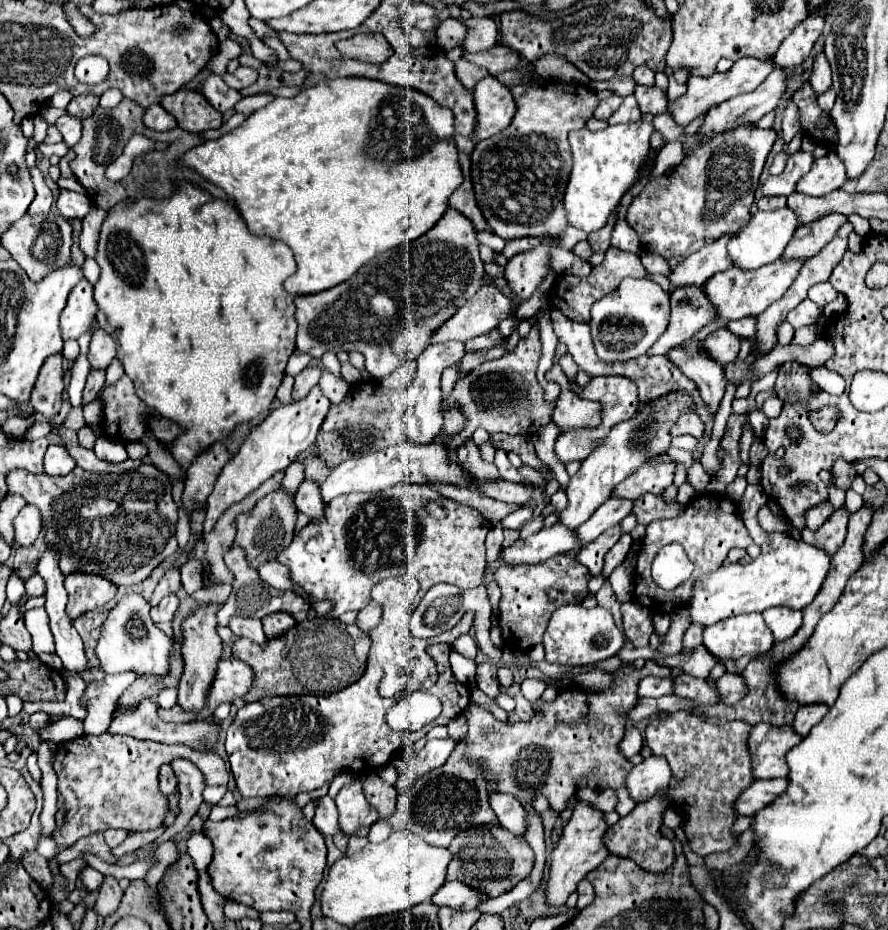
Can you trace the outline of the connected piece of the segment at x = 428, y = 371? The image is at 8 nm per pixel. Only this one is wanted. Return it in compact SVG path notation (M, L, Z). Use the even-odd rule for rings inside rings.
M442 342L442 344L432 344L428 346L420 356L418 356L418 370L414 382L406 388L404 392L404 402L406 402L406 434L408 440L414 444L432 444L436 442L436 436L442 428L442 414L440 414L440 376L442 372L458 362L466 354L462 342Z

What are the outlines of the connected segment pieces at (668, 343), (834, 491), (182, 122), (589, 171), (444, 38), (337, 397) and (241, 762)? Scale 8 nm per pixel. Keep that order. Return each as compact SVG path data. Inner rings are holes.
M676 288L670 292L670 302L670 324L660 340L650 348L650 356L666 354L690 340L710 322L710 316L714 316L714 312L710 312L710 304L706 304L706 298L702 296L702 288Z
M830 484L828 493L829 493L829 501L832 503L835 509L838 509L844 506L844 503L845 503L845 491L844 490L838 489L833 484Z
M182 88L170 96L164 96L160 104L178 120L178 126L186 132L198 134L202 130L222 126L222 114L212 108L200 92Z
M640 120L608 126L598 132L582 128L568 134L574 164L564 192L564 210L570 226L584 232L594 232L606 224L606 216L614 212L622 194L638 180L638 172L648 162L652 132L654 126Z
M454 18L444 20L444 22L438 26L438 30L436 30L438 46L444 48L444 50L450 50L450 48L460 46L462 40L464 40L464 32L466 32L466 28L464 28L458 20L454 20Z
M324 372L318 386L320 386L322 394L326 398L330 398L334 404L342 402L344 396L346 396L346 380L340 378L340 376L334 376L332 372Z
M376 656L368 658L368 666L364 676L330 696L274 696L274 698L262 698L258 702L242 706L232 724L228 726L226 736L226 752L230 758L232 774L236 780L236 786L242 794L242 798L268 798L268 796L296 796L300 792L314 792L322 788L336 768L346 768L352 772L376 772L378 768L386 766L390 756L404 748L406 744L412 744L418 734L412 732L394 732L384 716L390 710L390 706L396 702L396 698L382 698L378 694L378 686L382 680L382 668L378 666Z

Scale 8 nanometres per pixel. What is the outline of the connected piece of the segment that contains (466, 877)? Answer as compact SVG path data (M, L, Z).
M480 824L460 832L448 846L452 860L448 864L446 880L458 880L490 898L496 898L512 890L520 880L524 880L534 866L532 848L512 832L494 824Z

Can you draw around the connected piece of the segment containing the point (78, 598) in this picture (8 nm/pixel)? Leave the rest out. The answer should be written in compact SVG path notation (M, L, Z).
M74 572L66 576L66 590L68 590L68 606L66 612L74 620L90 610L96 610L110 602L116 596L116 584L94 574Z

